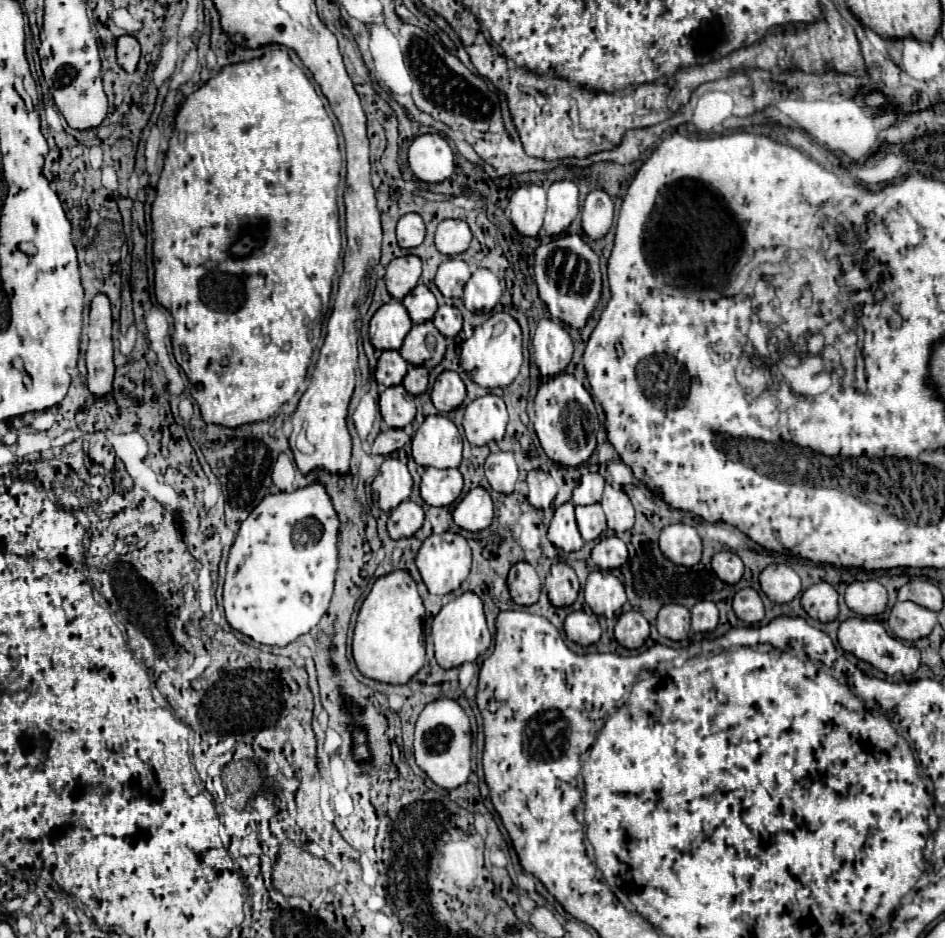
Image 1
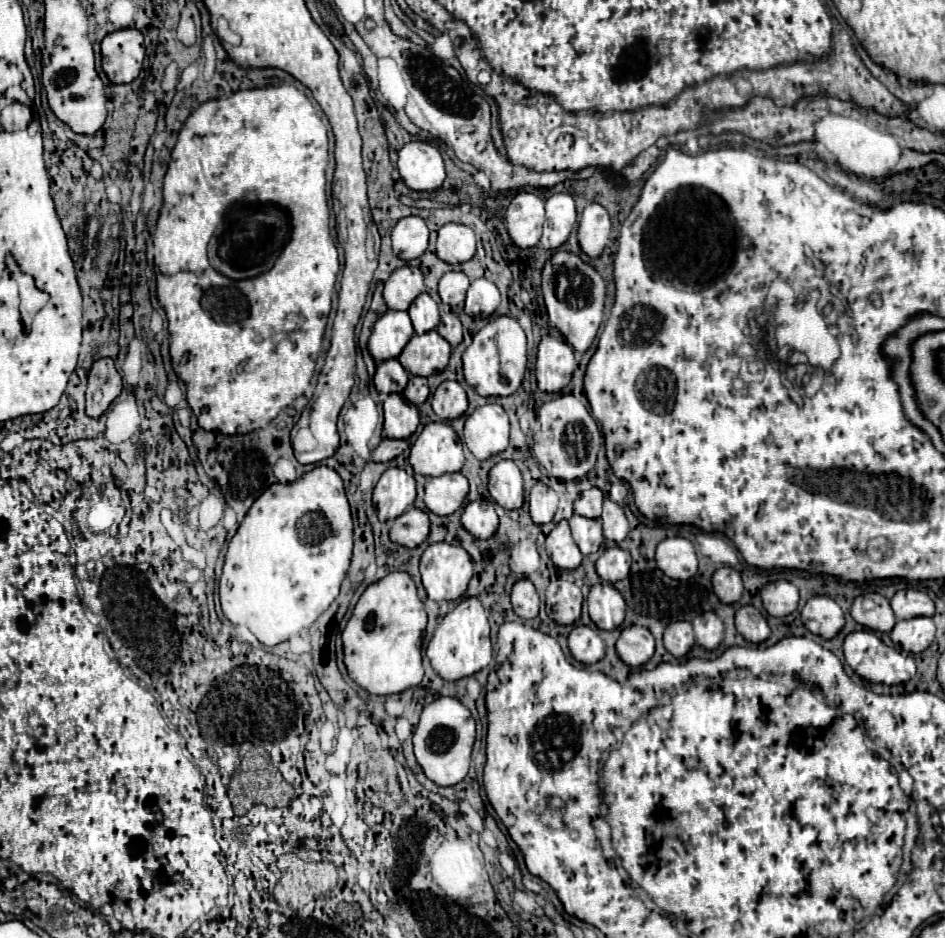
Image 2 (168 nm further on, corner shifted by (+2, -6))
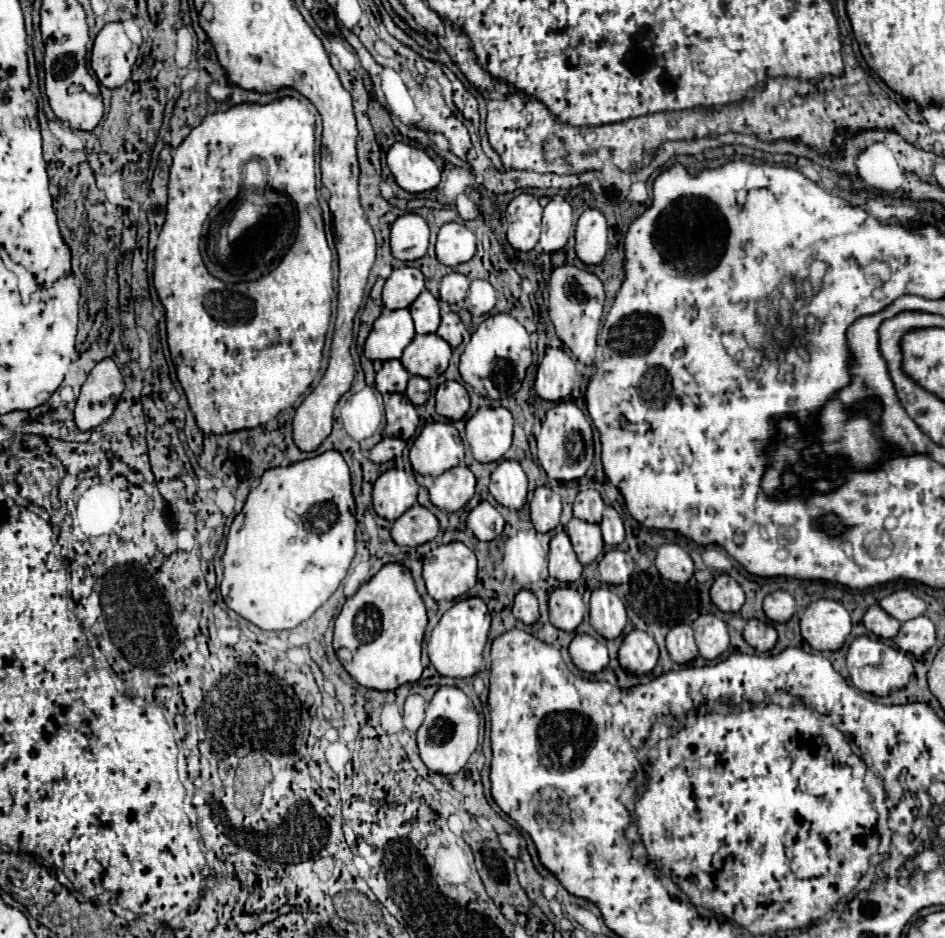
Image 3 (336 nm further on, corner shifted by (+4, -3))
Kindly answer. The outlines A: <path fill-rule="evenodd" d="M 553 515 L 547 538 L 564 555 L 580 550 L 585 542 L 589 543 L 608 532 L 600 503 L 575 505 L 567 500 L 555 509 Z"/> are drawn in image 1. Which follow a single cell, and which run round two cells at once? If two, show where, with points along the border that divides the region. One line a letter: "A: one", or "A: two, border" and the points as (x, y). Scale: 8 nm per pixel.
A: two, border (575, 505), (574, 516), (576, 525), (579, 534), (585, 541)

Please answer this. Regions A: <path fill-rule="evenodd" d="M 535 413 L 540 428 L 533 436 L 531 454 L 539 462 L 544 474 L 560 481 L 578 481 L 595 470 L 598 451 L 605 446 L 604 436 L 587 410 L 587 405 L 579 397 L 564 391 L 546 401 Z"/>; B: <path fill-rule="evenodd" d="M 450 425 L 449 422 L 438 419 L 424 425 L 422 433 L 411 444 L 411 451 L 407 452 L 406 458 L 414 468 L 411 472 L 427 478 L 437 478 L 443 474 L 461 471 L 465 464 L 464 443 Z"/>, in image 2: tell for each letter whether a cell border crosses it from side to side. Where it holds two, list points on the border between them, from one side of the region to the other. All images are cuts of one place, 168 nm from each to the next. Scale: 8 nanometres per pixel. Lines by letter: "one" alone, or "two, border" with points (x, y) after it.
A: one
B: one

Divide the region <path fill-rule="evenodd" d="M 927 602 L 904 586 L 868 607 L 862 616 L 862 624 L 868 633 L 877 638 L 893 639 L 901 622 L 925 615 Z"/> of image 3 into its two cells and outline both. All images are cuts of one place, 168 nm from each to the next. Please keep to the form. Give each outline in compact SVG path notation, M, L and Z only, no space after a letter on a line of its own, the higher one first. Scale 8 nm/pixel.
M904 586L879 601L880 608L900 622L925 615L927 602Z
M879 603L868 607L861 618L868 633L877 636L877 638L893 639L901 627L901 622L891 617L889 613L885 613Z

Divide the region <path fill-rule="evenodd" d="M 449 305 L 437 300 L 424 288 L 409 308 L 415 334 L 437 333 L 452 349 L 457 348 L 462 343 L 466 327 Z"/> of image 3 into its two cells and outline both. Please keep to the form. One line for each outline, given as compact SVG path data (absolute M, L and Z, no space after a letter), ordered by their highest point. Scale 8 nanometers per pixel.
M426 288L412 302L409 311L415 325L415 334L436 333L441 321L439 302Z
M444 301L439 302L441 321L436 333L449 343L452 349L455 349L462 343L462 334L464 334L466 327L459 315L452 311L449 305Z

